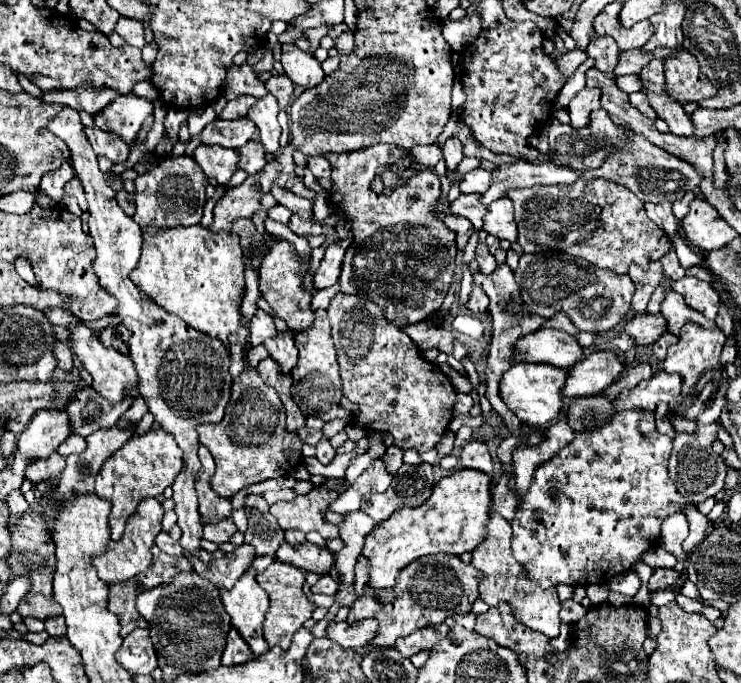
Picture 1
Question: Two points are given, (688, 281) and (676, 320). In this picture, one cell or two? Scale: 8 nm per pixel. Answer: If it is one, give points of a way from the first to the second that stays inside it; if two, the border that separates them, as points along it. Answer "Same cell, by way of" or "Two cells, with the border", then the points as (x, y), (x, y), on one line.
Two cells, with the border (669, 288), (681, 294), (681, 296), (685, 299), (685, 302), (689, 306), (692, 306), (695, 310), (702, 312), (705, 318), (715, 321)

